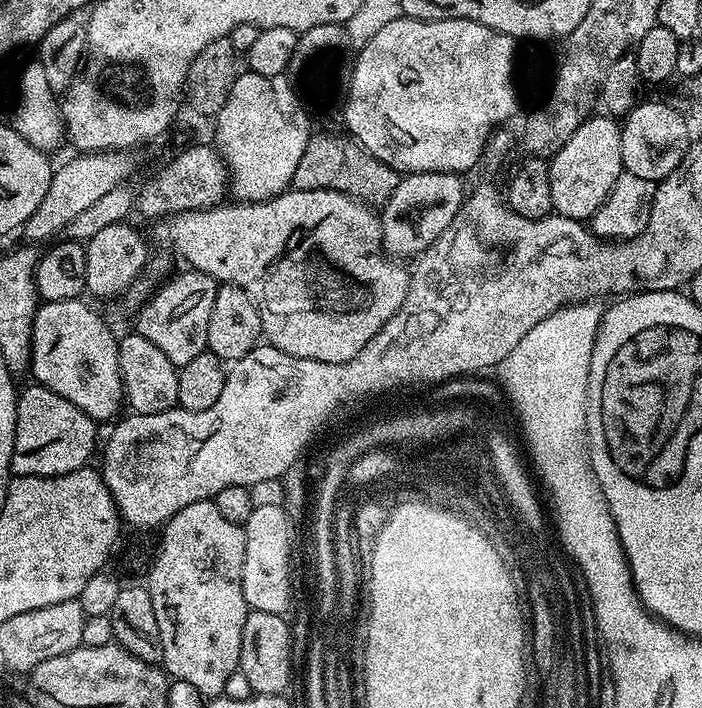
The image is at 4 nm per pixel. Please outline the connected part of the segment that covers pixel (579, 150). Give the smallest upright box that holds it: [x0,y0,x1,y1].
[550,114,624,222]

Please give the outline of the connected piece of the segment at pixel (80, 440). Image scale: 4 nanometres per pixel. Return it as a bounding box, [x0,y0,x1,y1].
[13,384,97,476]

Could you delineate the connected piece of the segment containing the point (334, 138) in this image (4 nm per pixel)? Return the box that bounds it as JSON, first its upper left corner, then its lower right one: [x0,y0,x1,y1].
[293,132,402,190]

